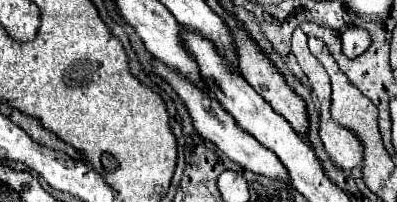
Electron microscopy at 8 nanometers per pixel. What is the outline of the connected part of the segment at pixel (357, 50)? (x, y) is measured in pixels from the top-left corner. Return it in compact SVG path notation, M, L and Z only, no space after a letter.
M346 27L340 33L340 39L342 39L342 51L348 59L360 57L370 45L370 35L358 27Z

